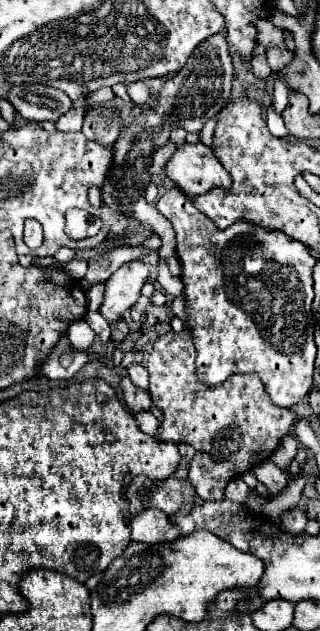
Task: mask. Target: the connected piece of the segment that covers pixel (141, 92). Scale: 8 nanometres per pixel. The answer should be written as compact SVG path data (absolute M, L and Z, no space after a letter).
M134 82L134 84L128 84L128 96L136 102L136 104L146 104L150 100L150 92L146 88L144 82Z

